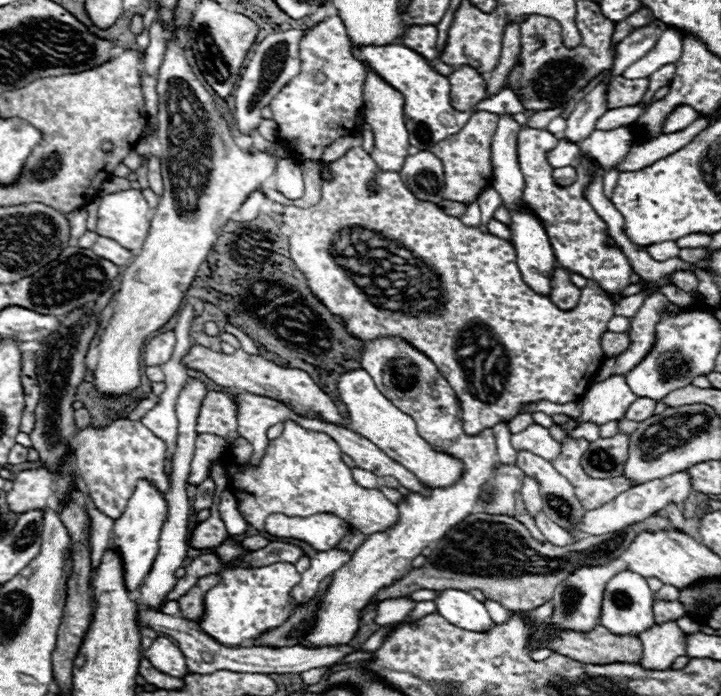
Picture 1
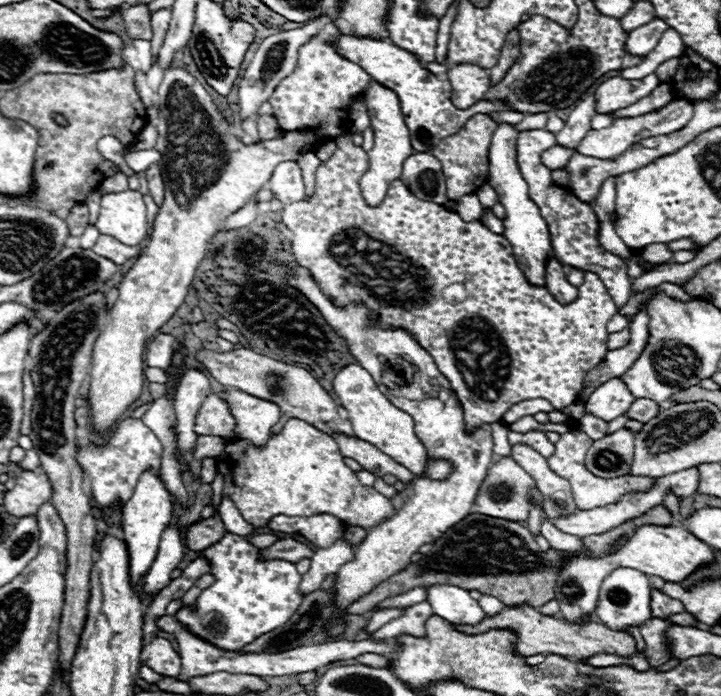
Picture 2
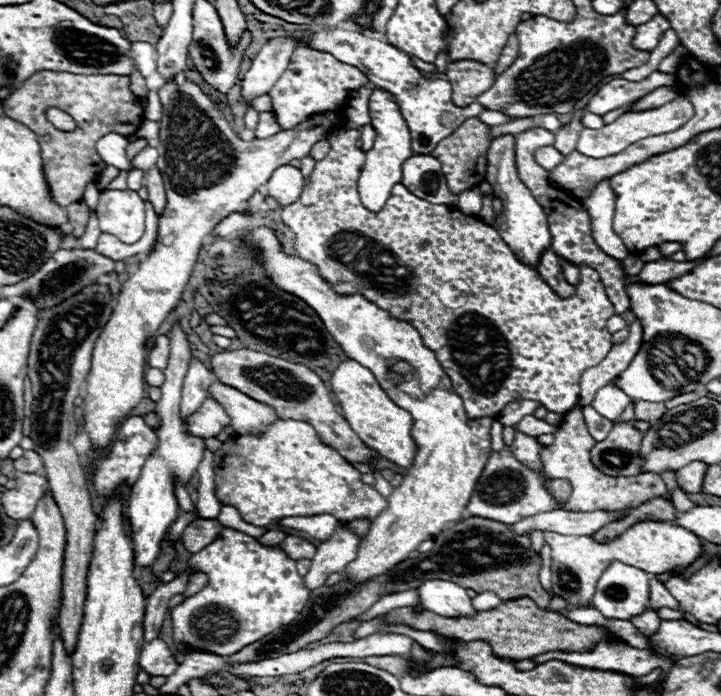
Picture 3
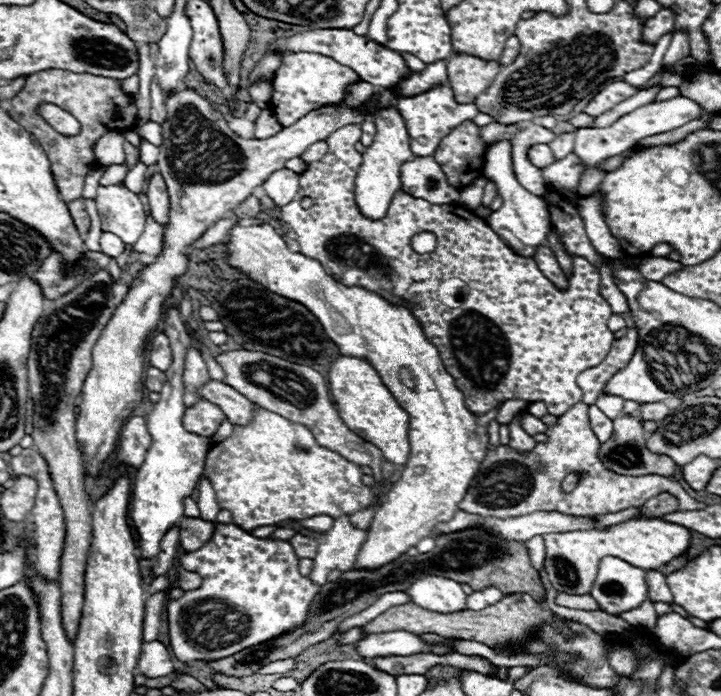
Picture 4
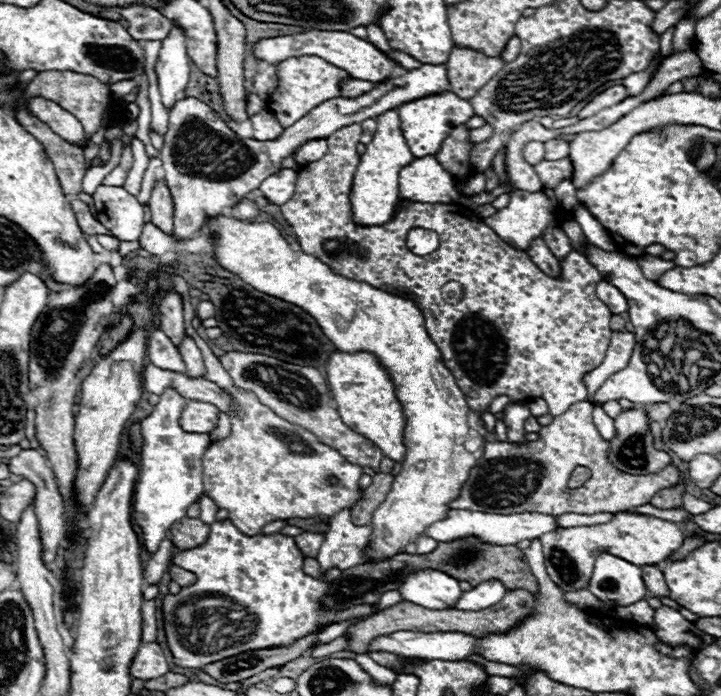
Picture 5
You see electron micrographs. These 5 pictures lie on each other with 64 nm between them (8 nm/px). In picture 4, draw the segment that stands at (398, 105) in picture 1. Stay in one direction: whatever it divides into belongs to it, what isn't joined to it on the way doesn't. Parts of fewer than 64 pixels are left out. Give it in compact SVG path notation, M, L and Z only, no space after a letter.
M394 106L374 112L374 124L376 124L378 132L374 136L374 142L362 154L362 164L358 168L356 182L354 182L356 184L354 196L356 196L356 204L358 204L360 212L364 212L366 218L380 220L388 212L388 206L390 206L394 194L400 190L400 166L404 162L412 160L414 154L410 150L410 138L408 138L404 120Z

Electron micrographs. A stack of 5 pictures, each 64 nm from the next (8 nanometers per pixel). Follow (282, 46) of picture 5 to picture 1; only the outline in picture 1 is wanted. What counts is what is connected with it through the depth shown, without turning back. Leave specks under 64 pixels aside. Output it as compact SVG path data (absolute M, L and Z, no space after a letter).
M370 44L370 46L362 46L362 48L354 46L354 56L360 62L364 62L370 70L374 70L382 80L386 80L392 88L402 92L406 128L410 132L410 144L418 150L430 150L432 144L456 134L476 111L484 110L492 114L516 114L516 112L528 114L528 110L522 108L522 104L518 102L516 94L508 88L504 88L500 94L480 102L468 112L458 112L450 104L448 78L436 74L432 70L432 66L418 52L412 52L410 48L404 48L402 44L386 44L386 46Z

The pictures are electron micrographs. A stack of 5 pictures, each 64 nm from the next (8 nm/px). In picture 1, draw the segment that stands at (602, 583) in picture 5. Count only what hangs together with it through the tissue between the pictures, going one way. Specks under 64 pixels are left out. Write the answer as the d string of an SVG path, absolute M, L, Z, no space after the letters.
M618 572L604 588L604 598L602 598L602 612L600 612L600 624L608 628L612 634L620 636L638 636L642 630L648 630L654 624L654 614L652 614L652 600L654 592L650 590L648 582L644 576L636 572Z

